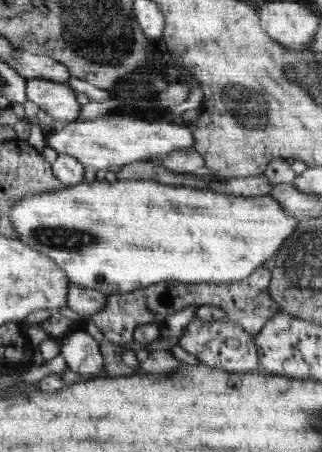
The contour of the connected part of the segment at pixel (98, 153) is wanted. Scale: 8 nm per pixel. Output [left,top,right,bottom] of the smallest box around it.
[44,114,196,171]

